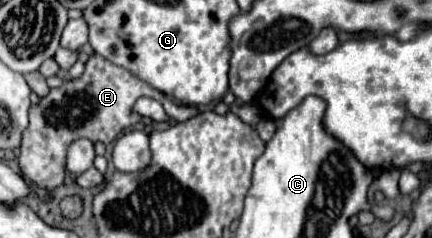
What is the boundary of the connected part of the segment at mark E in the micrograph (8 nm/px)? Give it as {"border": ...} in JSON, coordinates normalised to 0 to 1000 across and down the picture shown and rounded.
{"border":[[[229,227],[206,235],[188,328],[150,336],[137,370],[118,370],[113,395],[100,403],[86,437],[72,437],[67,529],[49,571],[44,697],[53,739],[104,798],[127,798],[132,782],[141,782],[141,731],[150,723],[150,647],[160,605],[183,580],[201,580],[215,605],[262,597],[289,538],[303,529],[303,454],[326,403],[345,403],[373,429],[382,479],[410,513],[424,513],[456,479],[451,454],[414,445],[391,403],[350,370],[336,336],[317,328],[294,286],[266,277]]]}

